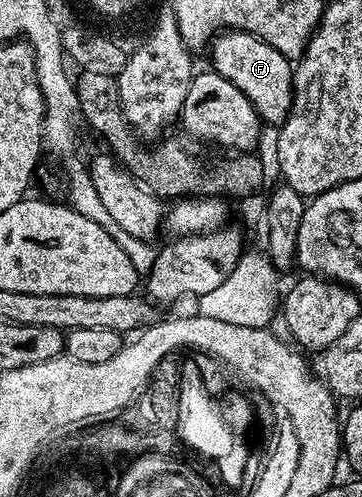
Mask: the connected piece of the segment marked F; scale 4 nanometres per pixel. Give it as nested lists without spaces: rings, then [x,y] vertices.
[[[226,30],[211,44],[213,52],[212,71],[227,78],[251,102],[266,124],[280,125],[289,116],[293,105],[293,69],[294,65],[275,46],[267,46],[257,36],[246,32]]]

